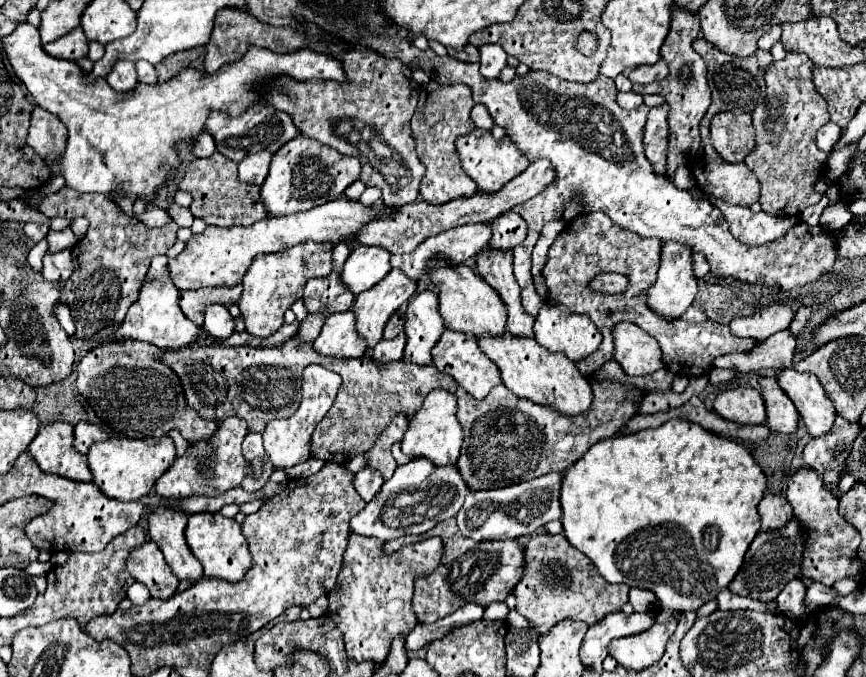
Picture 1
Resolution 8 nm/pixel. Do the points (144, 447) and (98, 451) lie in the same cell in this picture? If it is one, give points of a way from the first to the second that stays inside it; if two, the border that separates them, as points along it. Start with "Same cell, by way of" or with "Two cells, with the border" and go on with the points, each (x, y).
Same cell, by way of (103, 460)

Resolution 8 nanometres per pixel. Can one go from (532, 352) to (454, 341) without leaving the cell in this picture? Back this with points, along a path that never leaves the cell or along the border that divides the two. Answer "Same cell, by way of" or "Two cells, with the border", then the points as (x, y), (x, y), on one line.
Two cells, with the border (478, 339), (479, 348), (481, 348), (481, 350), (487, 355), (487, 358), (490, 358), (497, 365), (497, 368), (500, 370), (500, 377), (502, 383)

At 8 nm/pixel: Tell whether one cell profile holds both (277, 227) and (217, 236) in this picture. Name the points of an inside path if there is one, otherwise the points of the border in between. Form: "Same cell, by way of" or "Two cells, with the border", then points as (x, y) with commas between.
Same cell, by way of (249, 235), (236, 233)

